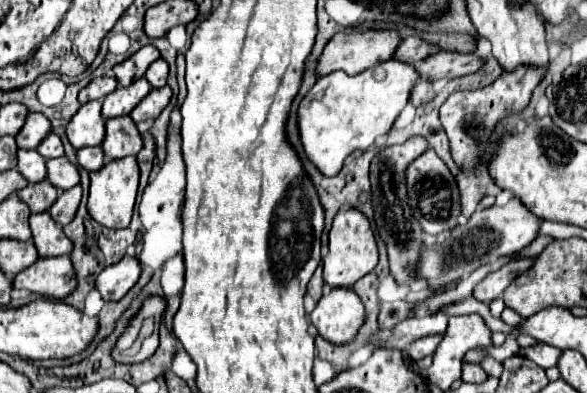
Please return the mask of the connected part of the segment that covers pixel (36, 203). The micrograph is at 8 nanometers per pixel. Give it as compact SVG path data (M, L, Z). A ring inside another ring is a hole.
M42 180L36 184L28 184L18 192L18 196L30 206L32 212L48 212L58 198L58 188L50 186L48 180Z

